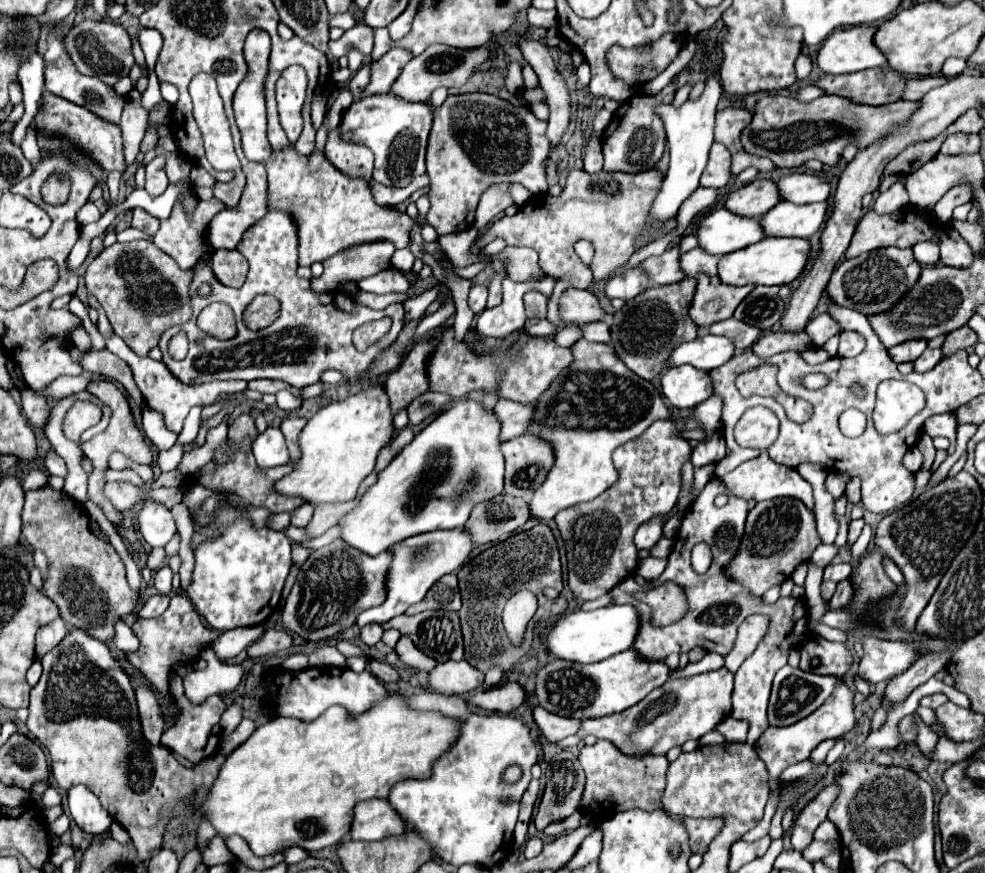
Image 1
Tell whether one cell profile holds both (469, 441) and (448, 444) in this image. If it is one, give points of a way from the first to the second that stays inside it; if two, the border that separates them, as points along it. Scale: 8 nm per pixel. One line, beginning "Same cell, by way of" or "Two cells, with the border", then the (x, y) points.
Same cell, by way of (458, 435)

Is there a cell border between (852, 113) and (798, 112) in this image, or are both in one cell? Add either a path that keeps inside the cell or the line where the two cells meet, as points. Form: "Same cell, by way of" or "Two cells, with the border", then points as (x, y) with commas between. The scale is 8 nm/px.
Same cell, by way of (825, 116)

